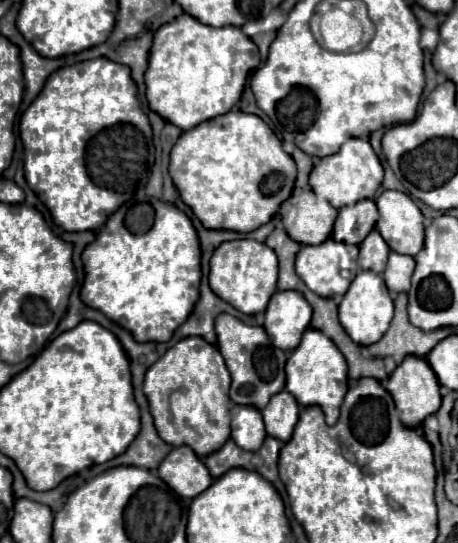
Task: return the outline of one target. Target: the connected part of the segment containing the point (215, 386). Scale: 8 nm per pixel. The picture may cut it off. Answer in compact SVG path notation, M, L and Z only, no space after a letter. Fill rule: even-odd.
M196 336L184 338L178 344L174 344L160 360L156 360L148 368L144 380L144 394L150 402L150 412L154 416L154 424L160 438L164 438L164 442L168 442L170 446L190 446L198 458L204 458L220 450L220 446L224 446L224 442L230 438L228 388L230 388L230 372L216 346Z

